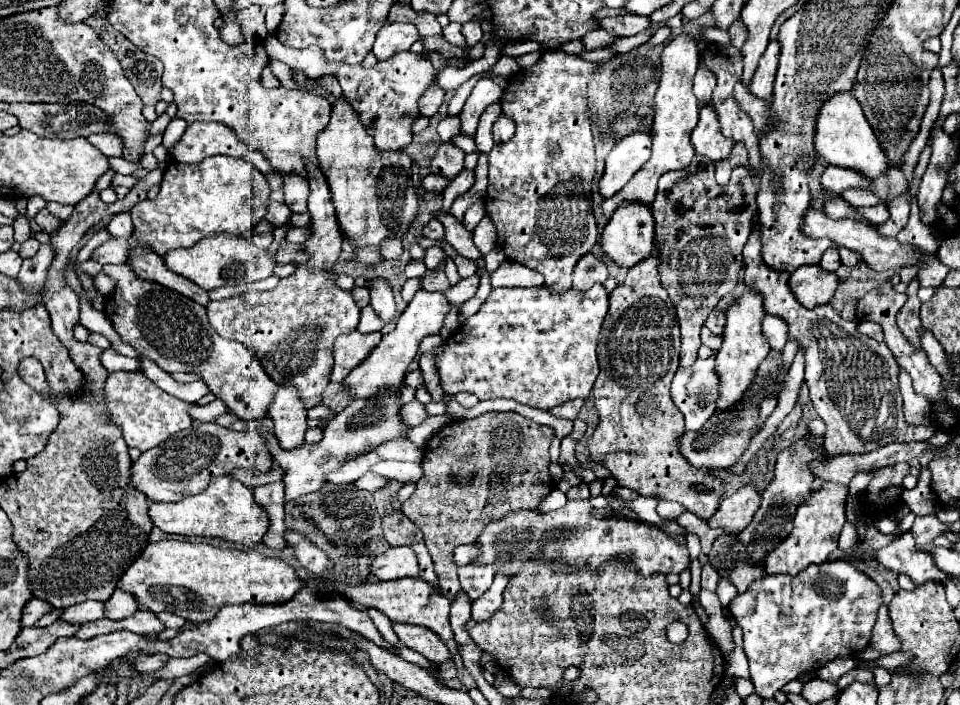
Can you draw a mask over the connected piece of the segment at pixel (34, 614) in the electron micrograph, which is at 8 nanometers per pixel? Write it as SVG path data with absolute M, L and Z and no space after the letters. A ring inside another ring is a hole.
M31 598L21 614L21 626L33 626L33 622L37 622L43 614L47 614L51 610L51 606L47 606L47 602L39 602L39 598Z

